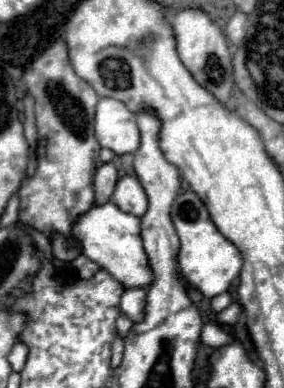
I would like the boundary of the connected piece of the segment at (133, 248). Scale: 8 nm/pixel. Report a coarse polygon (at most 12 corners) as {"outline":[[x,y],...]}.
{"outline":[[92,206],[72,232],[82,252],[124,288],[154,272],[138,216]]}

